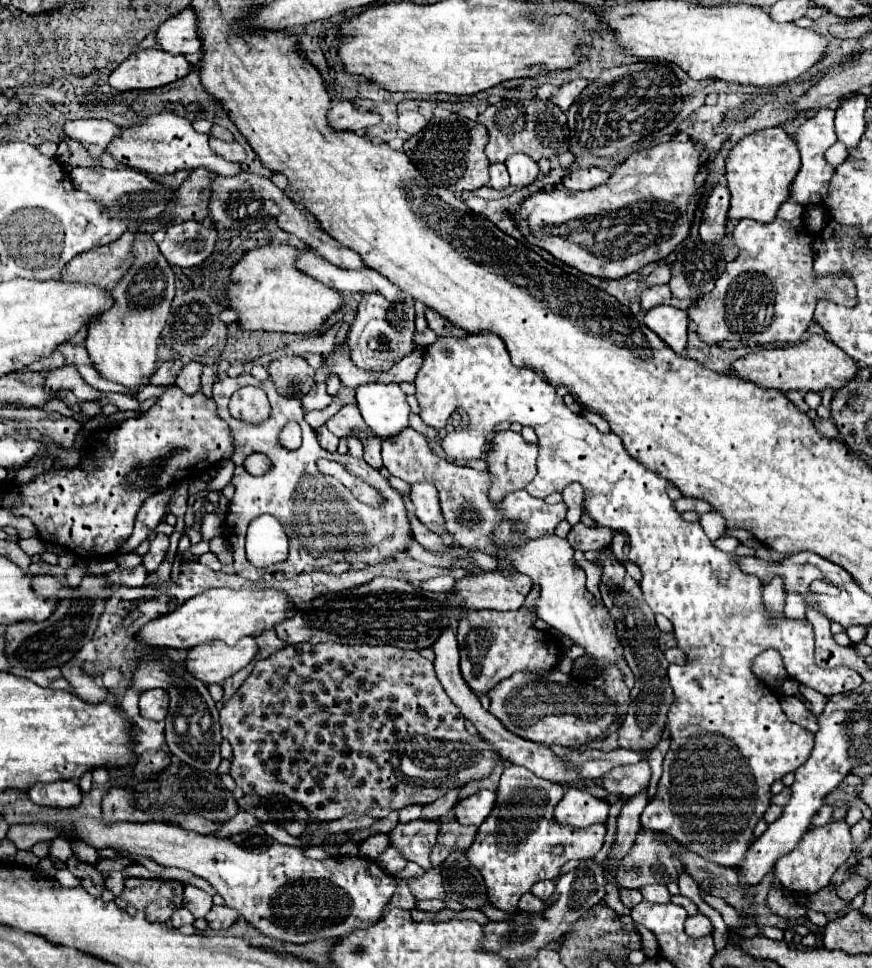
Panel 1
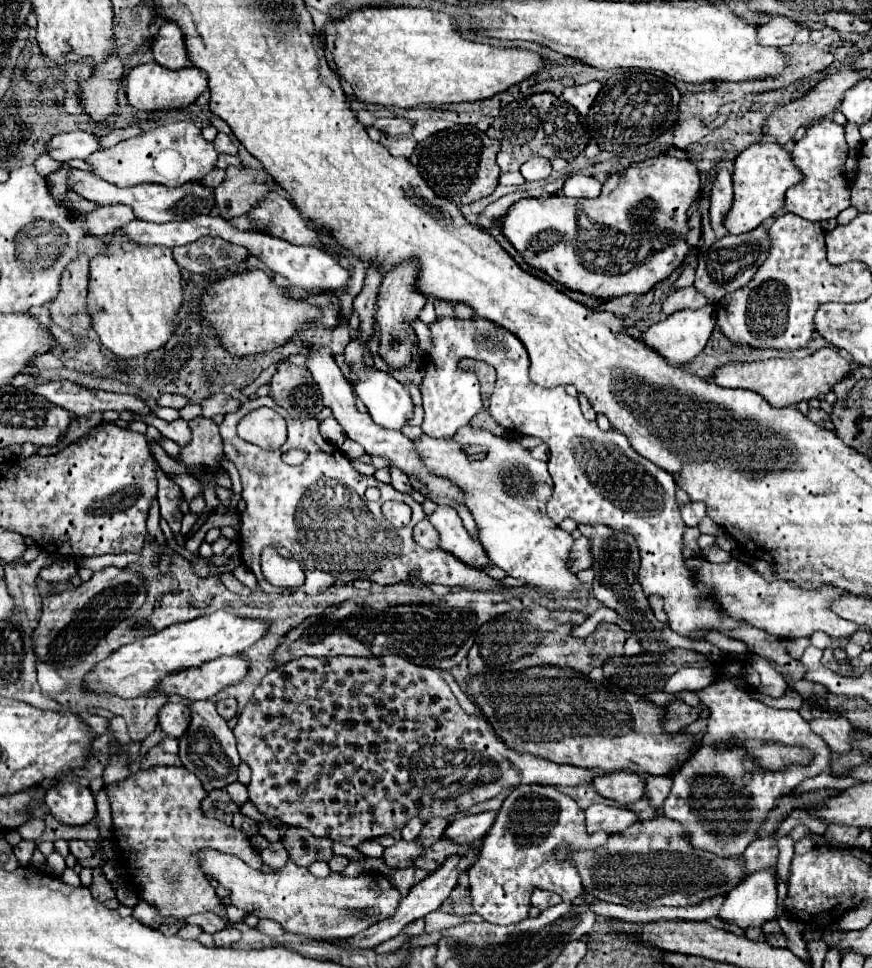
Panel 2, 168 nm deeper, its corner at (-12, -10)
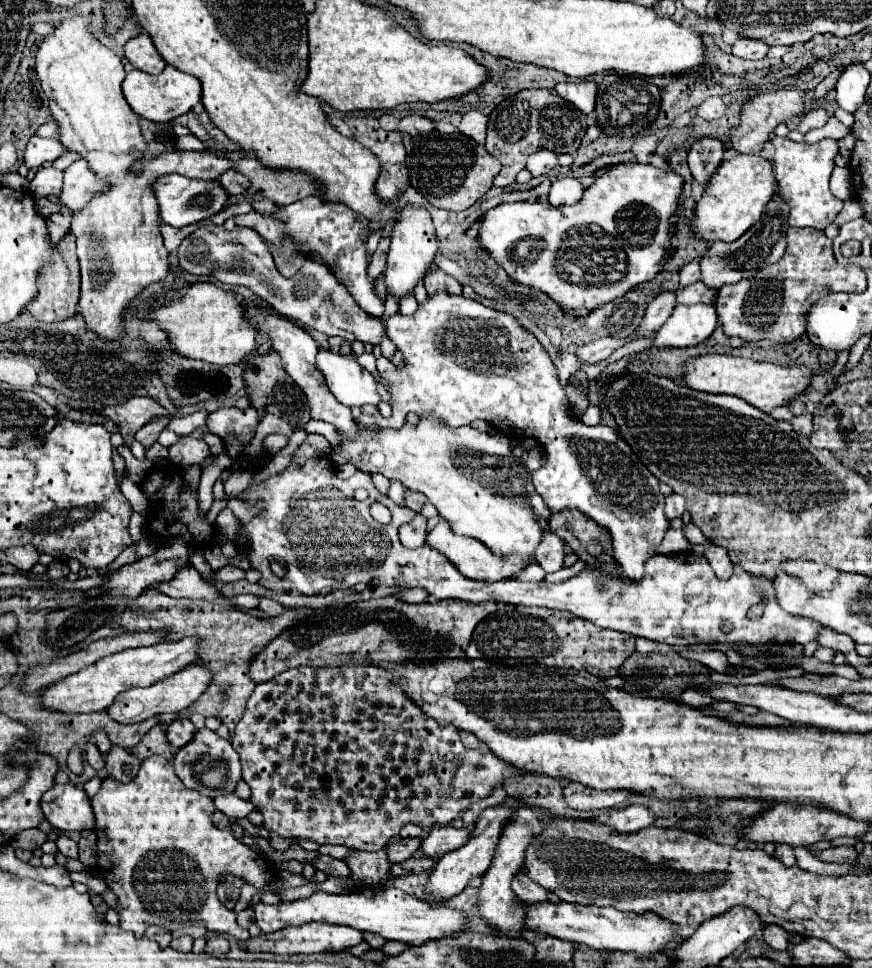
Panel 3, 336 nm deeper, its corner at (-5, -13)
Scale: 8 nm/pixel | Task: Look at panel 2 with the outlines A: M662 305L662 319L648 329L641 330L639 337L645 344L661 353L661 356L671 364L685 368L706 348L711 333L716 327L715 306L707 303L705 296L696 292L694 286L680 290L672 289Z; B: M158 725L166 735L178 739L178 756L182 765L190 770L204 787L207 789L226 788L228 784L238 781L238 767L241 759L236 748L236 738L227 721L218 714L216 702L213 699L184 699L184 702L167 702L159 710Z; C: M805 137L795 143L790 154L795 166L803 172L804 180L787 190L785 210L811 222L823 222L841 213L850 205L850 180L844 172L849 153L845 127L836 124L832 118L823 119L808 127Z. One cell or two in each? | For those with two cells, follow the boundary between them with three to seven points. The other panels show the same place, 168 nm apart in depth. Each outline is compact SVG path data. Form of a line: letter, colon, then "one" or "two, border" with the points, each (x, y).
A: two, border (707, 303), (696, 309), (686, 308), (677, 310), (662, 318)
B: two, border (184, 702), (190, 713), (190, 719), (186, 730), (177, 738)
C: one

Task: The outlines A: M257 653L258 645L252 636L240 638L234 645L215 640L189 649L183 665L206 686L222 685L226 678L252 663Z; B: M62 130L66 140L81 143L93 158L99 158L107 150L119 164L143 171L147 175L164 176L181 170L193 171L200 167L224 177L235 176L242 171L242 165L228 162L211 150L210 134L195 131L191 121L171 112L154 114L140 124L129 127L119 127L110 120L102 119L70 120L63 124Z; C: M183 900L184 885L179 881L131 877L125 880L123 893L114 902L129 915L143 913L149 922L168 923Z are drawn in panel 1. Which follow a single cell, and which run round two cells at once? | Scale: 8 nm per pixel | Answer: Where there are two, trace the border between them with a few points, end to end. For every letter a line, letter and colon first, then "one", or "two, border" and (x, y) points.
A: one
B: two, border (122, 127), (121, 131), (105, 149)
C: one

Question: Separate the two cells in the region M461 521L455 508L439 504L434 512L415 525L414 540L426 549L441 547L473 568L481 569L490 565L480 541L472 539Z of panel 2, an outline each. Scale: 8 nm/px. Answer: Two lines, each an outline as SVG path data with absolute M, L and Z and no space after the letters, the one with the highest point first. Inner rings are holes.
M439 504L437 509L426 517L437 530L439 545L443 551L450 552L455 559L473 568L481 569L490 565L480 541L473 540L468 534L455 508Z
M427 517L415 525L413 528L413 537L415 542L423 548L440 548L439 534L437 533L437 530L435 530L434 526L431 525Z

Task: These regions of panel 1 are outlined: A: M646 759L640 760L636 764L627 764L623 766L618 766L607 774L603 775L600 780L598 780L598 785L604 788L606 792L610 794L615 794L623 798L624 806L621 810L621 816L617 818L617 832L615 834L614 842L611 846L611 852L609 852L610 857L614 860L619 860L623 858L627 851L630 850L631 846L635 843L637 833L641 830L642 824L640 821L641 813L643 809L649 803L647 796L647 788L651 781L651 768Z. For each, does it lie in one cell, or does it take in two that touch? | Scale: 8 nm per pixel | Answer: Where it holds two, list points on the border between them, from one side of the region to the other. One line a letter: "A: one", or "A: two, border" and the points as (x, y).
A: two, border (646, 789), (644, 788), (624, 800)

